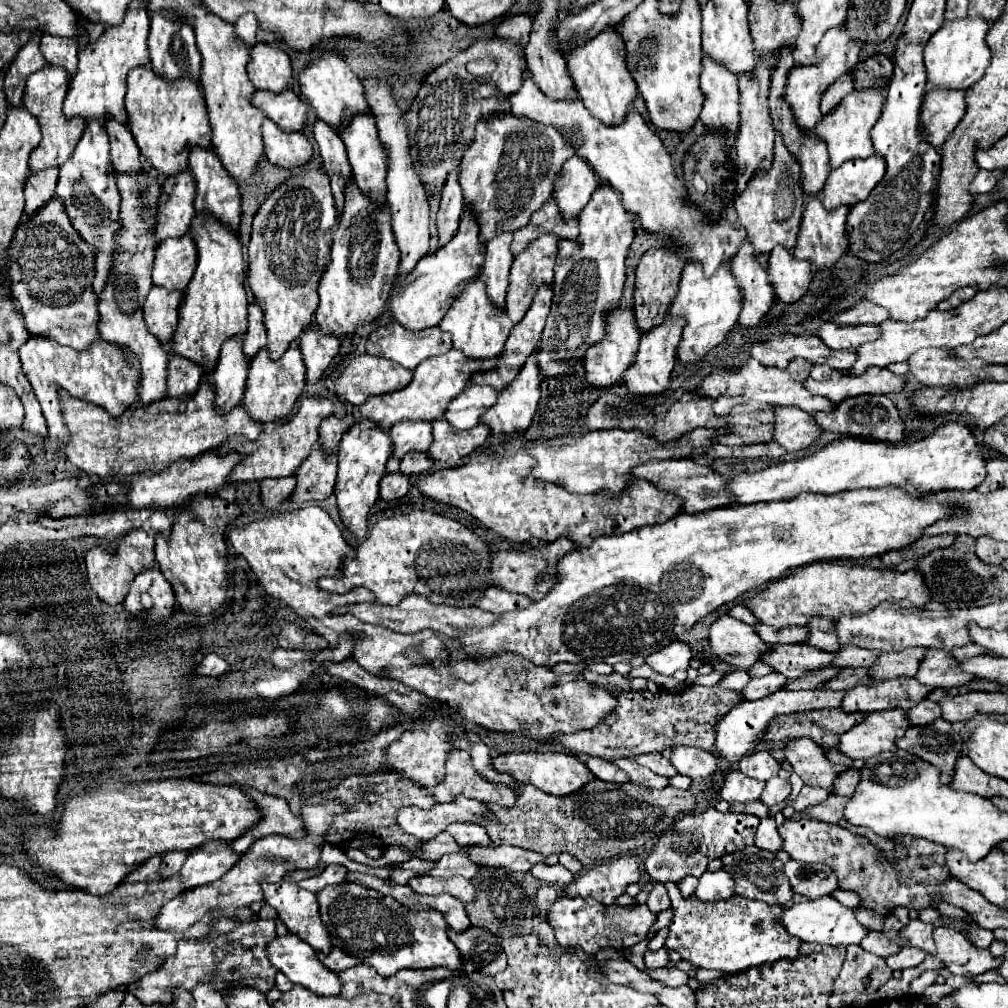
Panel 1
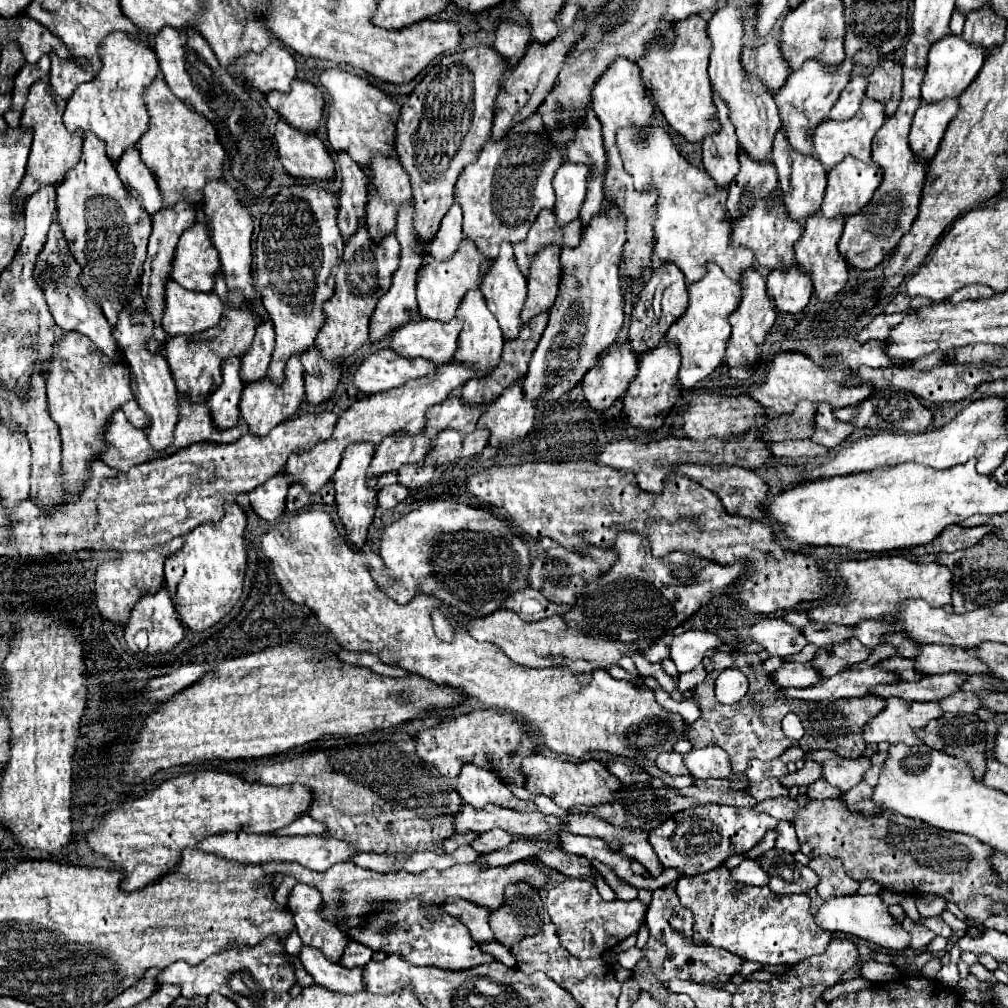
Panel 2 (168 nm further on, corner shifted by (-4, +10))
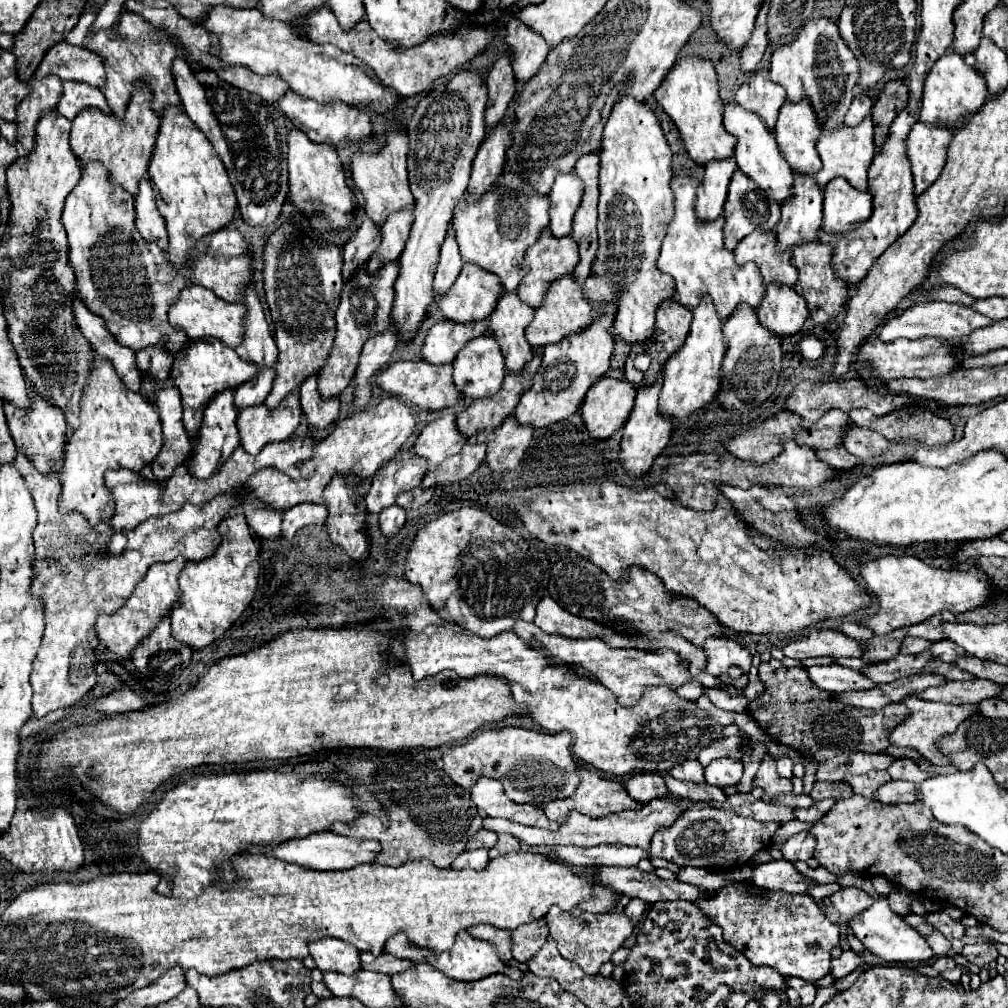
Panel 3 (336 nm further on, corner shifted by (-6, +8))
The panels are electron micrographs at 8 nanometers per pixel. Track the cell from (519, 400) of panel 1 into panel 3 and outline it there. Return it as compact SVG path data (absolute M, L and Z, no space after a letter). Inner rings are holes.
M509 414L501 428L479 432L479 440L487 442L485 462L495 472L515 470L523 460L525 450L529 448L533 438L533 428L527 424L519 424L515 414Z

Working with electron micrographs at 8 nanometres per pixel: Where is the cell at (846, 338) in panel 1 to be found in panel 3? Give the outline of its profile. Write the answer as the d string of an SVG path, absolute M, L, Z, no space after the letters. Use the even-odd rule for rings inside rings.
M929 302L925 306L913 306L903 310L899 316L891 318L889 322L885 322L879 328L877 338L885 344L889 344L891 340L897 338L907 338L907 340L919 340L925 336L933 336L933 338L941 338L941 340L963 340L969 332L973 332L975 328L987 326L993 320L989 320L987 316L971 310L969 306L959 306L959 304L947 304L947 302Z

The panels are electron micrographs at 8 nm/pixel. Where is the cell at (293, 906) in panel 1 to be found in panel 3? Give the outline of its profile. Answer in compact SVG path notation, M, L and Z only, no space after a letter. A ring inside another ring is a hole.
M333 936L311 940L309 954L321 972L333 970L341 974L355 974L359 970L359 950L355 952L353 944Z

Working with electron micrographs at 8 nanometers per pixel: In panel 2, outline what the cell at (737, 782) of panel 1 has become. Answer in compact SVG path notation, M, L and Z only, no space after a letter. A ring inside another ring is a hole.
M767 778L765 782L751 784L751 786L749 786L749 794L753 794L753 798L757 798L759 802L763 802L763 800L769 800L769 798L787 796L789 790L787 790L779 780L771 780L771 778Z

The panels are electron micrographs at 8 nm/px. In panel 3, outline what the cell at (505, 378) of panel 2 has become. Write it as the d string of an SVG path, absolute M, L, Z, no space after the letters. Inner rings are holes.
M543 348L535 350L533 358L527 362L527 368L523 368L523 372L507 372L503 386L495 396L477 398L465 408L465 412L459 412L457 414L459 430L471 438L479 430L497 428L499 422L503 422L503 418L515 410L521 394L527 392L527 388L531 388L533 376L541 364L541 354Z

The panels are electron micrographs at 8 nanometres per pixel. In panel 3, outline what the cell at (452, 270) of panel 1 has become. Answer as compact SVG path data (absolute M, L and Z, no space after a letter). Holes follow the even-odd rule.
M465 264L455 284L443 296L435 296L435 304L451 322L473 322L493 312L501 292L503 286L495 274L475 264Z

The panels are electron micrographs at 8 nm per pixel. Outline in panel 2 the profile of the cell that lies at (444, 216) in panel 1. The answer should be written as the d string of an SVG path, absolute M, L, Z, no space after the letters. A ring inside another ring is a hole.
M457 204L451 206L451 210L447 212L447 216L441 222L441 228L439 228L437 236L433 238L433 242L429 246L429 254L433 258L449 260L457 252L457 248L459 248L459 244L463 240L461 218L463 218L461 216L461 208Z

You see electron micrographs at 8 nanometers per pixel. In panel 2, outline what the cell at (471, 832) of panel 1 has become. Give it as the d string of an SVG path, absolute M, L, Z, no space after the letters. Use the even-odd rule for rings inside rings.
M489 830L485 834L479 834L477 840L471 842L471 846L479 852L479 854L489 854L495 850L501 850L501 846L505 848L511 842L511 834L505 830Z

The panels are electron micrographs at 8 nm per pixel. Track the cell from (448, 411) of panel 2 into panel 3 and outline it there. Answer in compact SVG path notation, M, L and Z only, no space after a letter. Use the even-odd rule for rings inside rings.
M445 414L423 428L417 436L413 452L429 460L429 468L439 466L447 456L453 456L467 444L469 438L463 436L455 424L455 414Z

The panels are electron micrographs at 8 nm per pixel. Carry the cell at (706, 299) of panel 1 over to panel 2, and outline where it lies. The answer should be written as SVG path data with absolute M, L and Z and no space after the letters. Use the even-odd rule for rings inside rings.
M717 264L707 266L707 274L689 286L689 306L687 312L669 328L665 340L675 344L681 354L681 370L677 382L681 388L693 388L697 382L705 380L717 366L723 364L727 340L731 334L729 314L737 308L741 298L739 282L733 282L723 274Z

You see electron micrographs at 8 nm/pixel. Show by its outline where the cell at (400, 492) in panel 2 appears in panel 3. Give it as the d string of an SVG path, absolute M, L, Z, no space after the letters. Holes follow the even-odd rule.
M393 504L391 508L385 508L379 512L379 528L385 536L393 536L403 524L405 524L405 514L407 510L397 508L397 504Z

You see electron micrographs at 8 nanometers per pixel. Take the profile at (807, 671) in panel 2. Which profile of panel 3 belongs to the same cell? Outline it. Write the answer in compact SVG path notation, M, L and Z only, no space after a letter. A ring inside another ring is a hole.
M831 664L831 666L811 666L811 668L805 668L805 670L807 670L813 686L827 690L831 694L875 686L861 672L851 670L851 668L843 668L843 666L835 666L835 664Z

